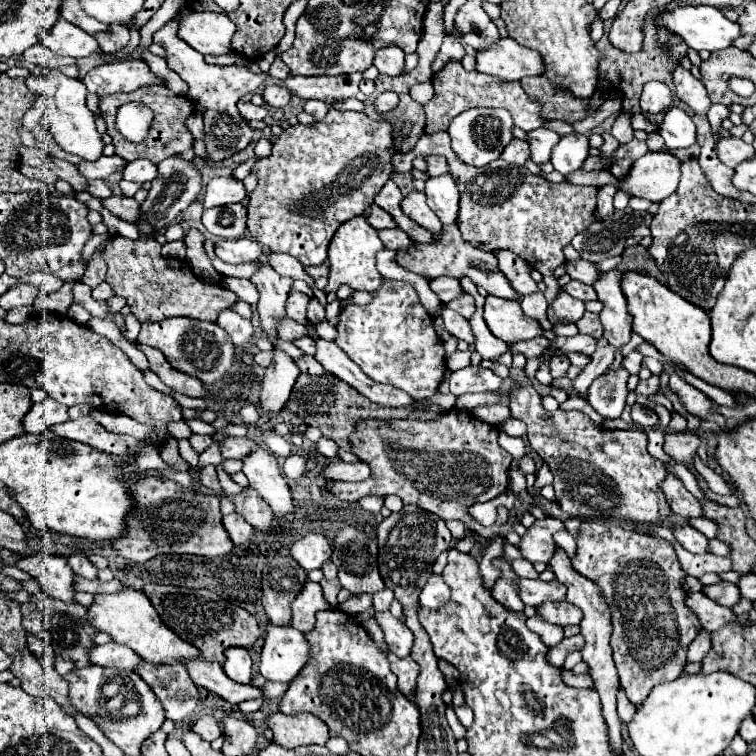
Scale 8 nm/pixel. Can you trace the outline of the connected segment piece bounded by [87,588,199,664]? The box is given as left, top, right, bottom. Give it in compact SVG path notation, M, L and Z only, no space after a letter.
M123 588L121 592L113 594L95 594L93 604L87 608L89 624L111 636L113 642L123 644L137 652L143 660L153 664L179 664L181 658L197 658L197 650L189 646L189 642L183 642L173 634L159 618L157 610L151 606L149 598L145 598L143 592L133 588Z

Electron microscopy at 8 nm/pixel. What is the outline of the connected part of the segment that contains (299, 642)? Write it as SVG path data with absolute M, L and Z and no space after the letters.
M267 622L265 644L261 650L259 672L271 682L291 682L309 660L305 636L293 626L275 626Z

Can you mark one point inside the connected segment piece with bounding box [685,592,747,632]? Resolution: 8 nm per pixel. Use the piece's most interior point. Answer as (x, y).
(712, 616)

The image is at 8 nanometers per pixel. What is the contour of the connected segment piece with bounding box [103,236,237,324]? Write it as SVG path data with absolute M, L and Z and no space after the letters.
M113 236L105 246L103 258L107 264L107 282L117 296L123 296L127 300L131 314L141 324L159 322L173 316L215 322L221 310L231 308L237 302L237 296L233 292L207 284L199 276L195 276L187 262L165 258L155 238L129 240L123 236Z

